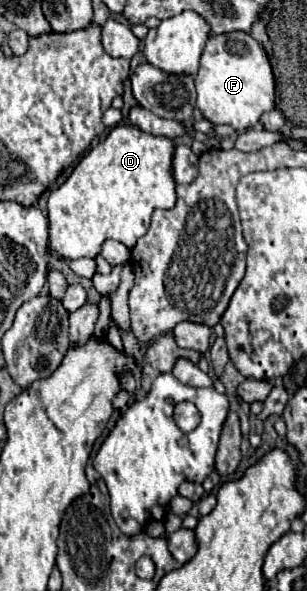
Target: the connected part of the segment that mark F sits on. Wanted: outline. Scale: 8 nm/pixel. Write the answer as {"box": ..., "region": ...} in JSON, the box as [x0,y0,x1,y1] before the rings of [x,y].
{"box":[195,33,275,133],"region":[[[225,33],[211,35],[201,55],[201,67],[195,77],[197,109],[203,117],[217,125],[231,125],[237,133],[243,133],[259,123],[259,117],[275,107],[275,80],[265,49],[249,33]]]}

